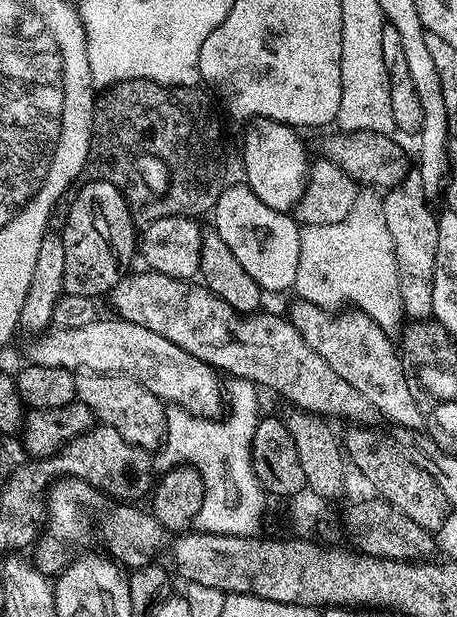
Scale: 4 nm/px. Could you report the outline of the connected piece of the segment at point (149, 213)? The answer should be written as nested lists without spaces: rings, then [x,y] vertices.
[[[125,80],[122,84],[115,84],[114,87],[101,97],[94,113],[94,130],[90,134],[90,158],[88,161],[88,172],[95,180],[112,182],[122,191],[123,198],[126,199],[126,205],[130,211],[130,216],[134,219],[135,225],[145,226],[156,222],[160,218],[169,216],[189,216],[191,218],[202,218],[202,215],[213,213],[216,202],[220,198],[224,187],[222,181],[222,172],[218,169],[218,152],[214,147],[218,144],[222,132],[218,129],[218,124],[214,121],[214,108],[210,105],[211,97],[207,95],[201,87],[193,88],[171,88],[164,84],[156,84],[151,80]]]

